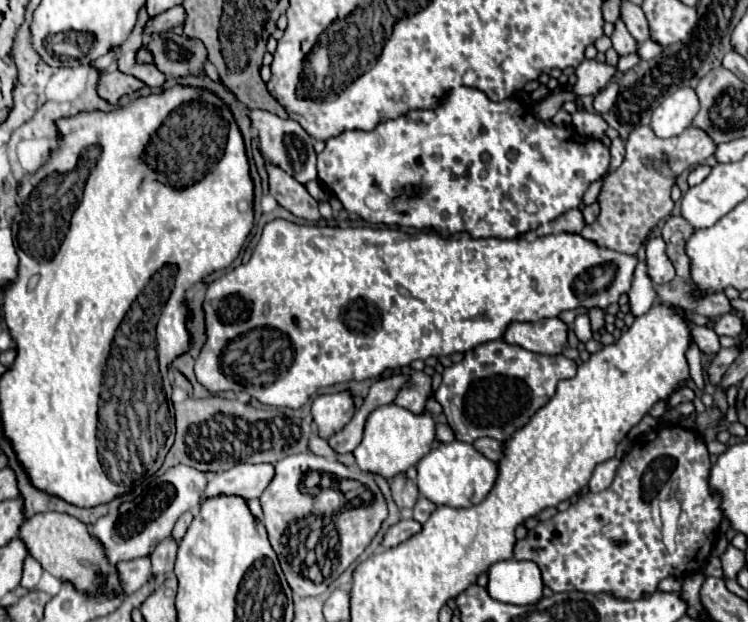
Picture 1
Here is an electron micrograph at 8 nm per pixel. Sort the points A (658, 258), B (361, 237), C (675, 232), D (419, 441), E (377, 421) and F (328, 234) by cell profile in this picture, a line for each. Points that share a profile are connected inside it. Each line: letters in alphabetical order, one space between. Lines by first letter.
A
B F
C
D E

